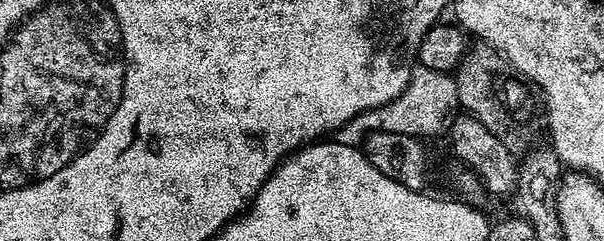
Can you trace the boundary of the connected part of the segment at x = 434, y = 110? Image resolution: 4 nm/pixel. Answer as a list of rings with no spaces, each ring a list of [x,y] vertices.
[[[421,64],[412,66],[410,81],[405,91],[379,108],[366,109],[353,117],[349,123],[342,125],[332,132],[331,139],[342,146],[353,146],[358,148],[364,144],[367,135],[373,132],[389,132],[391,134],[414,135],[426,137],[435,135],[448,126],[452,116],[453,107],[458,106],[459,96],[457,95],[454,76],[448,73],[432,71]]]

